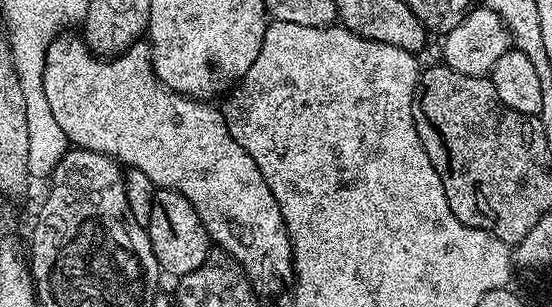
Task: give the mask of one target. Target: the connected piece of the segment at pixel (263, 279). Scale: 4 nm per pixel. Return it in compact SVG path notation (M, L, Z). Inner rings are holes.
M72 36L57 38L46 50L44 91L46 92L46 104L50 104L50 112L54 112L54 120L58 120L59 126L62 127L62 132L66 132L69 143L81 150L93 150L99 154L110 156L125 167L143 172L159 189L176 190L182 196L186 196L186 200L190 200L190 204L194 204L194 212L198 212L198 220L202 220L209 239L219 249L225 250L244 269L246 276L250 280L250 284L254 288L265 286L268 290L280 290L287 282L289 285L294 278L292 241L288 239L286 224L282 220L282 212L278 208L278 200L274 200L274 196L270 192L266 180L262 180L262 172L258 172L258 164L254 164L254 160L248 155L248 150L242 148L242 144L238 144L238 140L234 140L234 136L230 136L230 132L226 128L226 120L223 113L217 107L215 110L212 104L209 104L207 101L190 98L186 94L175 94L167 86L163 86L156 79L156 73L152 71L152 56L147 41L138 41L129 50L124 51L123 54L117 54L105 60L103 57L93 54L88 49L88 45L85 44L83 37L68 37Z

